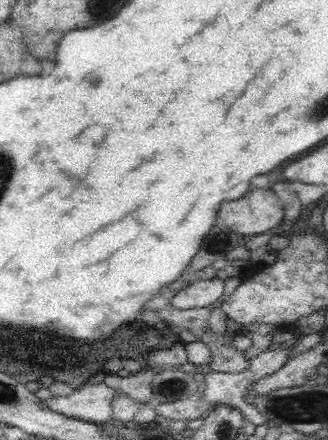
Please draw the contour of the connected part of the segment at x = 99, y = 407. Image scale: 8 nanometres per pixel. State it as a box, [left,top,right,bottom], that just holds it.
[38,384,115,423]

